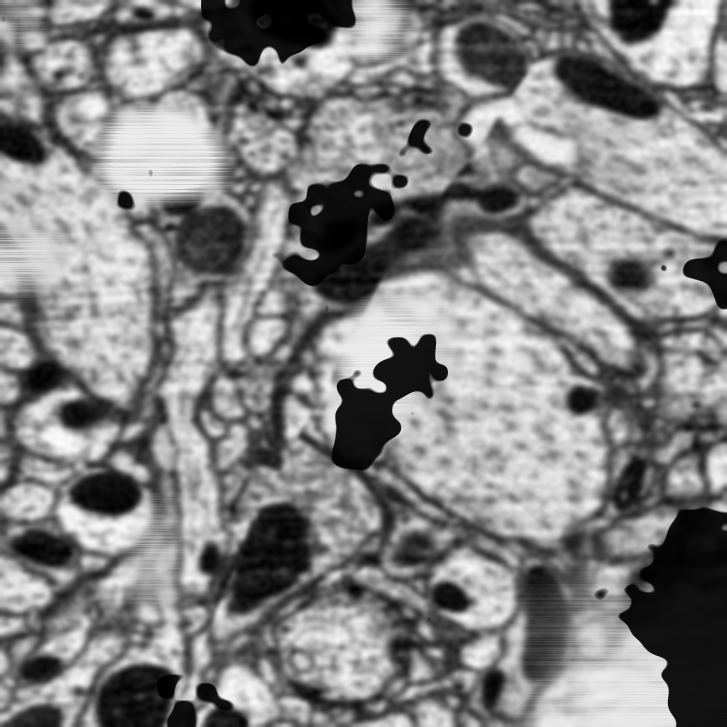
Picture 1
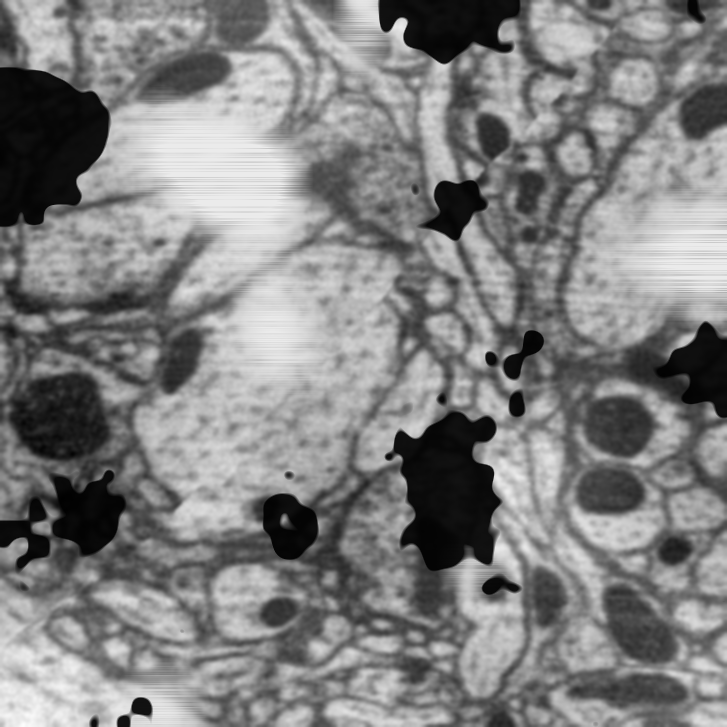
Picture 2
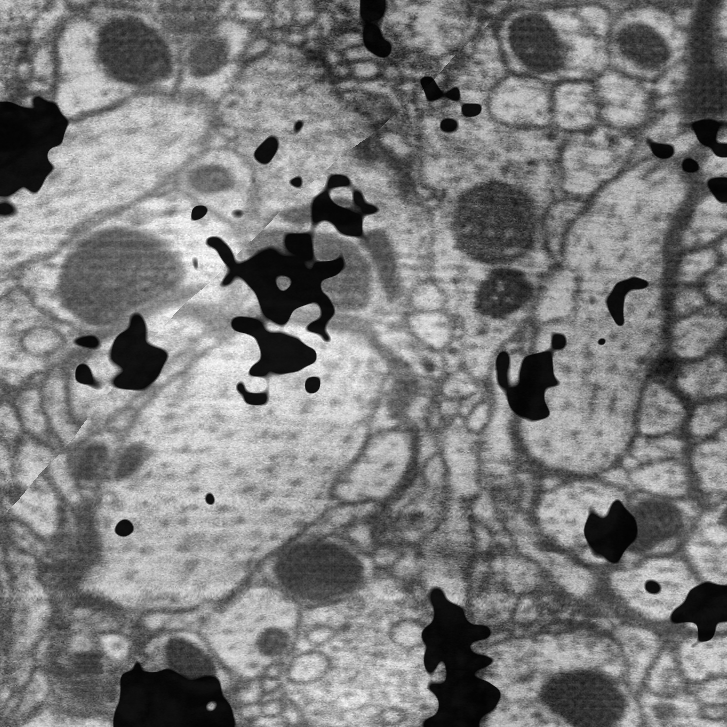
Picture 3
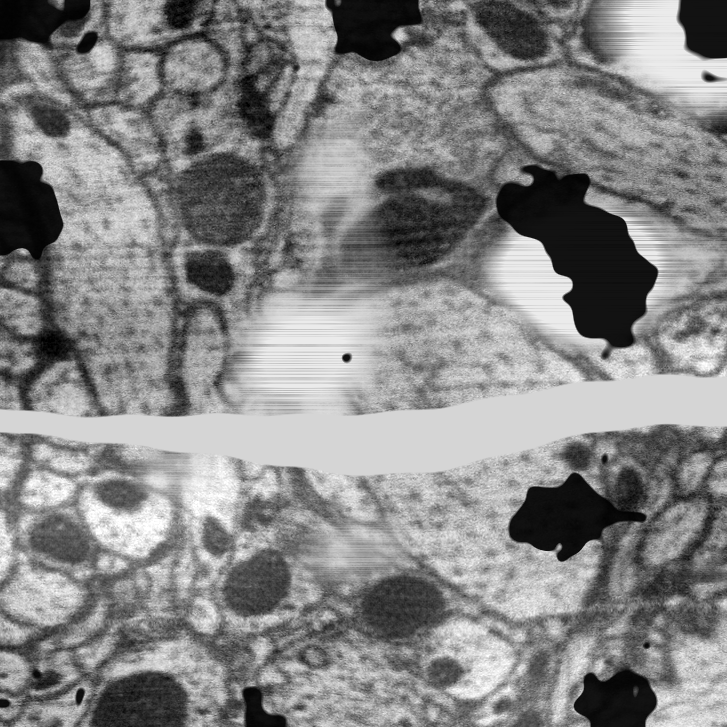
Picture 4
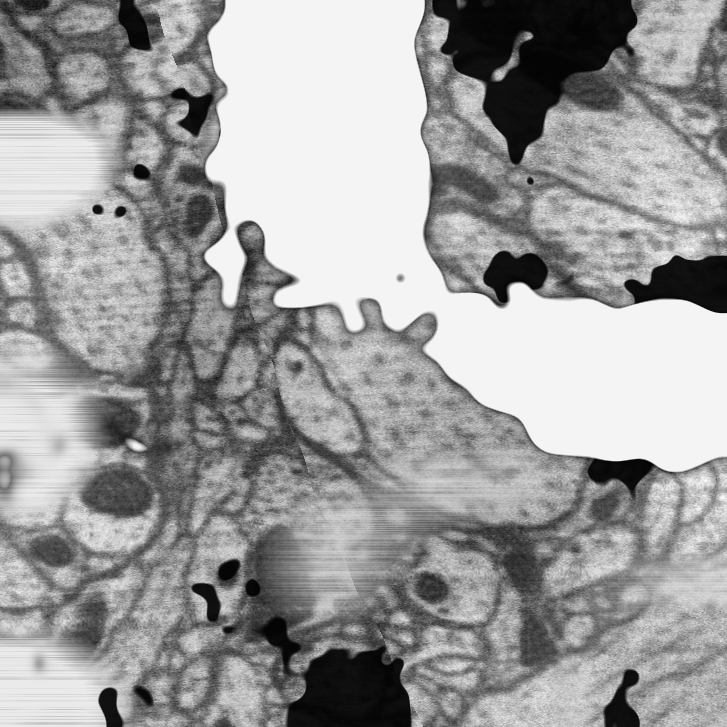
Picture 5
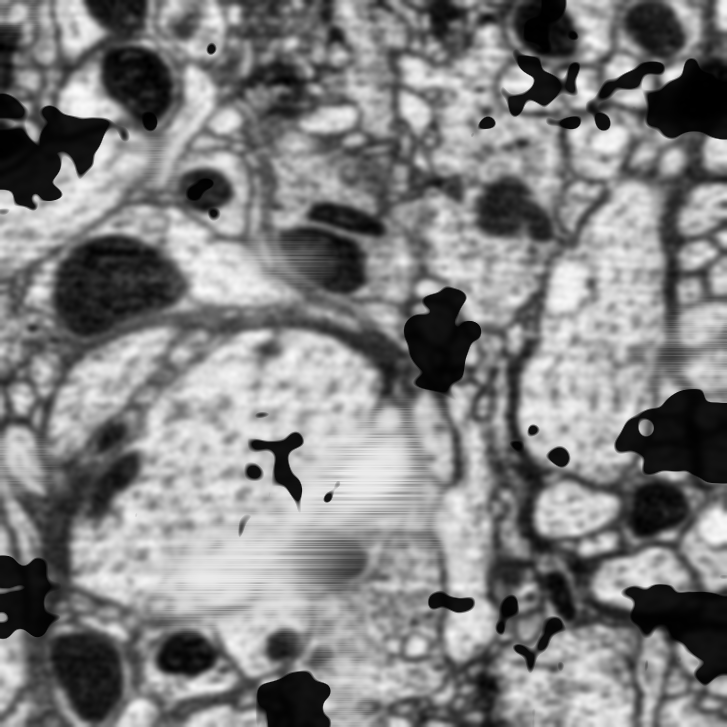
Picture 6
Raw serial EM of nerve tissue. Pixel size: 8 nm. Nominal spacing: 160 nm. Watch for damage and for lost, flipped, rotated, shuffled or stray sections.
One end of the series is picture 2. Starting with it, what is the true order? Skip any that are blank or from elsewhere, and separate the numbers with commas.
2, 5, 1, 4, 3, 6

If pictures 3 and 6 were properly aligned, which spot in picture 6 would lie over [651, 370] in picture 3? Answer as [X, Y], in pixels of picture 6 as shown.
[660, 361]

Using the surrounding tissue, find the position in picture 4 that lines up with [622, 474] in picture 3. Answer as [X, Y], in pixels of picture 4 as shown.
[95, 478]

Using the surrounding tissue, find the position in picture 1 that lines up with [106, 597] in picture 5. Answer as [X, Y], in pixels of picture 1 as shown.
[90, 598]

